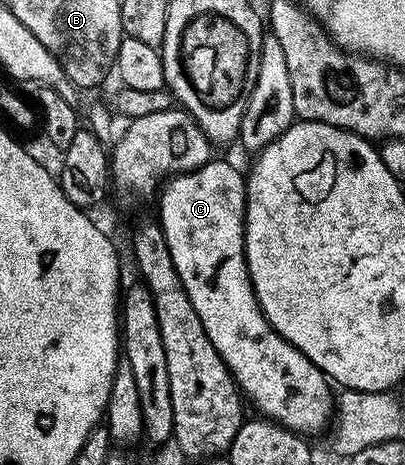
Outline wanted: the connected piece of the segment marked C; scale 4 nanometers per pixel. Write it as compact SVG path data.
M215 157L196 171L184 171L170 176L158 192L158 199L157 222L165 233L169 257L173 257L177 277L181 277L185 293L189 293L189 301L193 301L193 309L197 309L197 317L201 317L201 325L205 325L209 341L213 341L213 349L217 349L221 361L225 361L225 365L231 370L231 376L234 377L242 398L250 406L252 403L262 418L280 423L291 431L298 431L304 437L312 437L311 435L326 427L328 430L337 411L337 399L333 391L331 395L332 384L323 371L317 369L317 365L313 365L313 361L309 361L305 353L301 353L301 349L285 341L285 337L281 337L281 333L273 329L251 284L243 232L243 214L247 204L247 180L244 172L239 172L233 164Z

